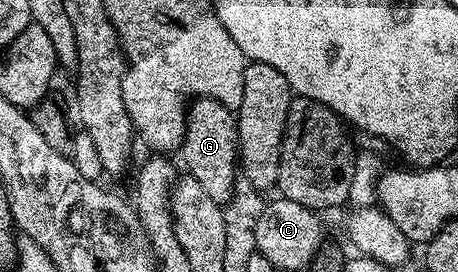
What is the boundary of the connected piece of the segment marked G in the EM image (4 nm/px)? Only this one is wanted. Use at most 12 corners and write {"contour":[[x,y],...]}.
{"contour":[[211,98],[186,112],[185,173],[225,204],[240,177],[238,119]]}

